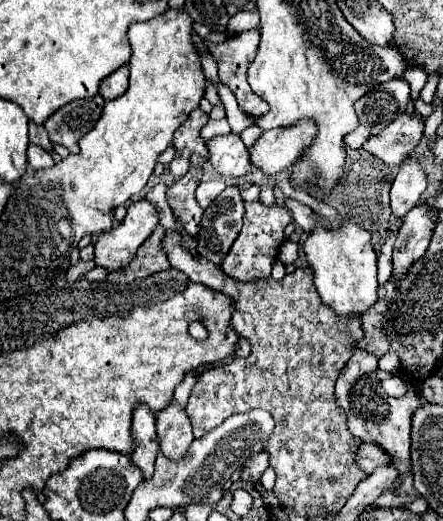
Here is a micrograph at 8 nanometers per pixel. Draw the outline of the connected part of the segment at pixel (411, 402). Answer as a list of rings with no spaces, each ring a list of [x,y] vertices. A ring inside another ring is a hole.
[[[357,348],[337,378],[335,402],[347,416],[349,432],[361,442],[379,444],[379,448],[383,448],[383,452],[387,452],[391,460],[395,460],[395,468],[399,468],[399,474],[407,474],[411,470],[409,460],[411,414],[415,412],[415,408],[419,408],[421,398],[413,386],[409,386],[407,394],[399,400],[387,396],[379,386],[379,380],[375,378],[375,370],[377,370],[377,358]]]

